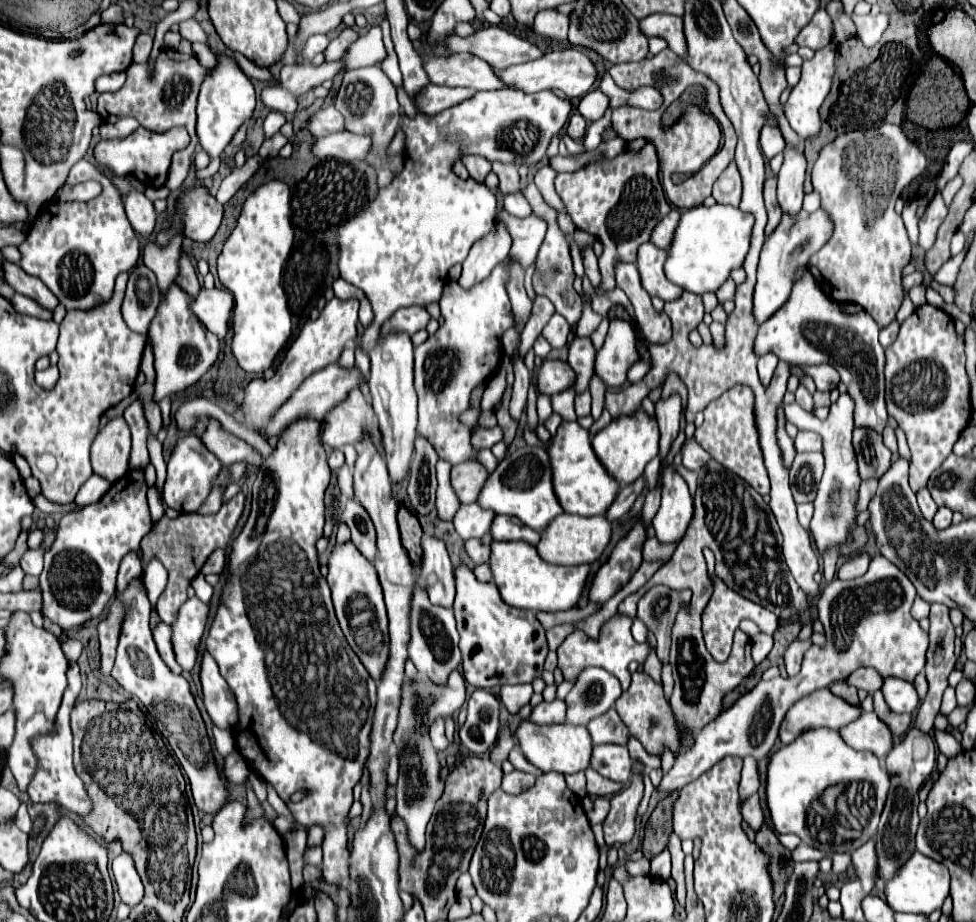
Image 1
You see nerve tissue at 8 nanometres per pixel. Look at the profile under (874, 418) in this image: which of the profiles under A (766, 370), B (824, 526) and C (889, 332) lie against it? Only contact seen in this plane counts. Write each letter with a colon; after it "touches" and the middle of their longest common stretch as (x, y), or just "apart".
A: touches (772, 354)
B: touches (853, 407)
C: touches (880, 341)

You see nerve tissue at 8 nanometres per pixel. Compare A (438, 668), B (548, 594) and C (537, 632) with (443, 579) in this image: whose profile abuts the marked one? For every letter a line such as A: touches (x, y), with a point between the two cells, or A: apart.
A: touches (429, 600)
B: apart
C: touches (455, 588)

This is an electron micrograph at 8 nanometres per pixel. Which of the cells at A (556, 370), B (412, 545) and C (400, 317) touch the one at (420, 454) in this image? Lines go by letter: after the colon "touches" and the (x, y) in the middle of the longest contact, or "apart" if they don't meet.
A: apart
B: touches (411, 510)
C: apart

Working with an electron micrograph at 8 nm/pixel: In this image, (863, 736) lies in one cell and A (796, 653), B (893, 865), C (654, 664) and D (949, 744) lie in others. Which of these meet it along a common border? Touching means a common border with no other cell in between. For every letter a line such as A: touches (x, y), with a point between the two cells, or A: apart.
A: apart
B: touches (890, 751)
C: apart
D: apart

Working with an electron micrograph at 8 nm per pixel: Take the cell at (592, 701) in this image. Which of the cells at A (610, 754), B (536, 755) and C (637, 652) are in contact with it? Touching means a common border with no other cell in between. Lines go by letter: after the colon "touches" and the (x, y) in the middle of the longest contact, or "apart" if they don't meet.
A: apart
B: touches (575, 724)
C: touches (602, 668)

